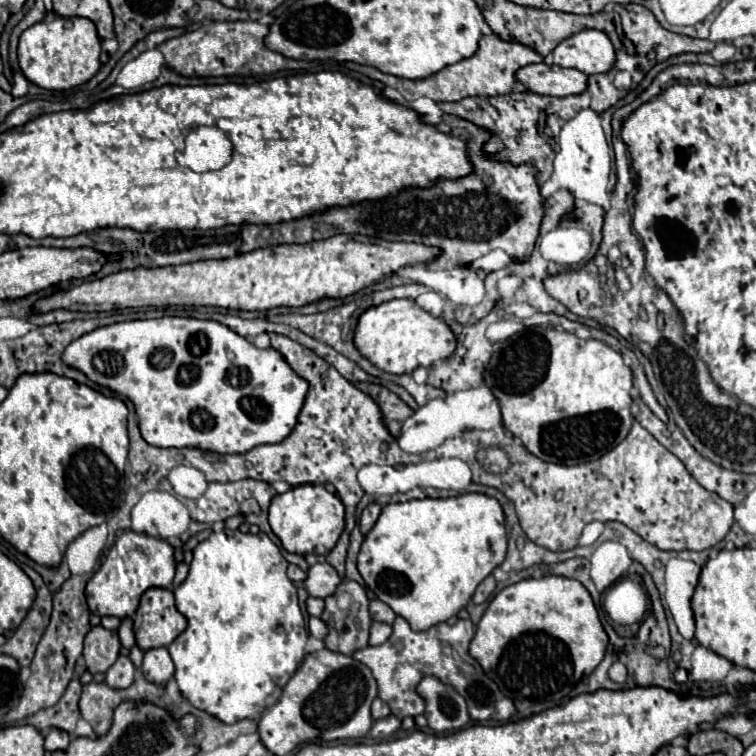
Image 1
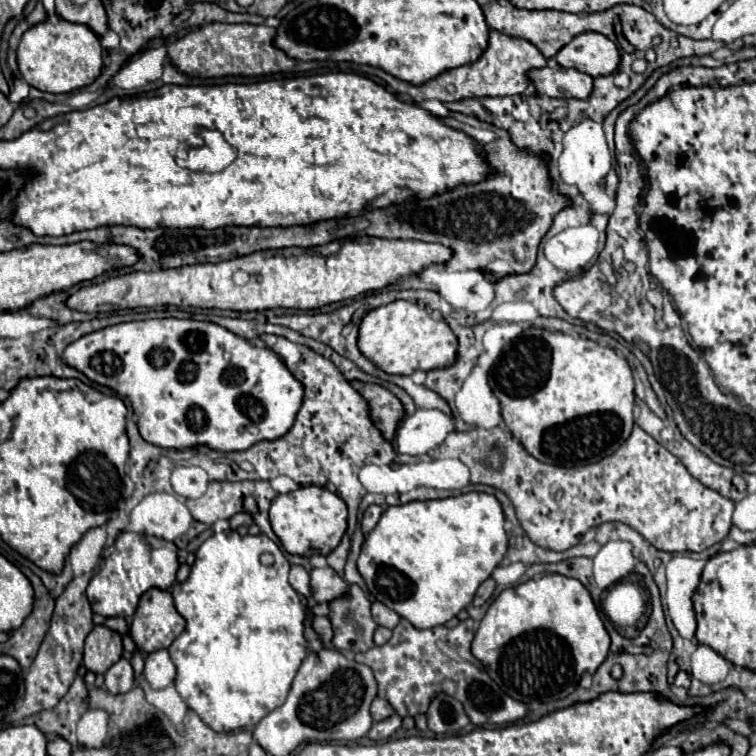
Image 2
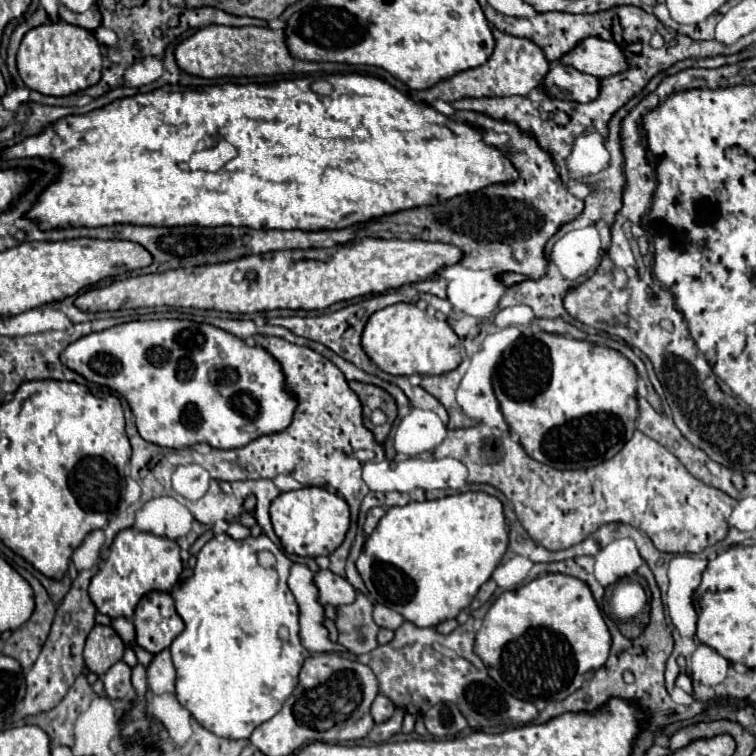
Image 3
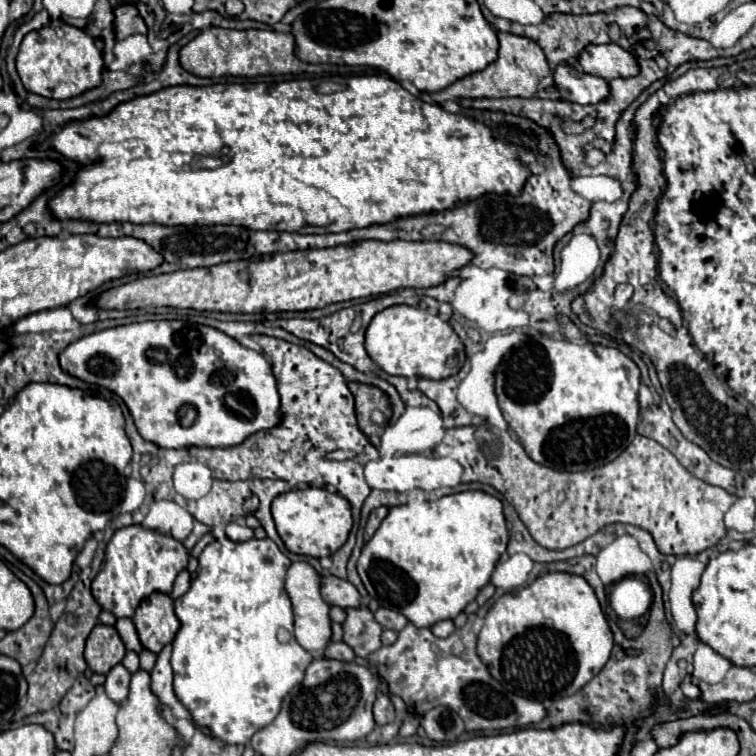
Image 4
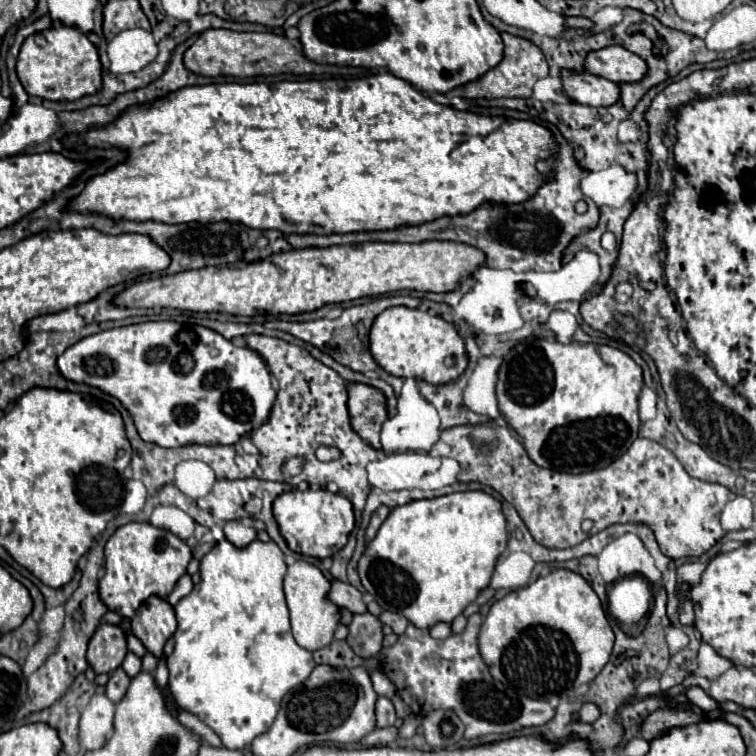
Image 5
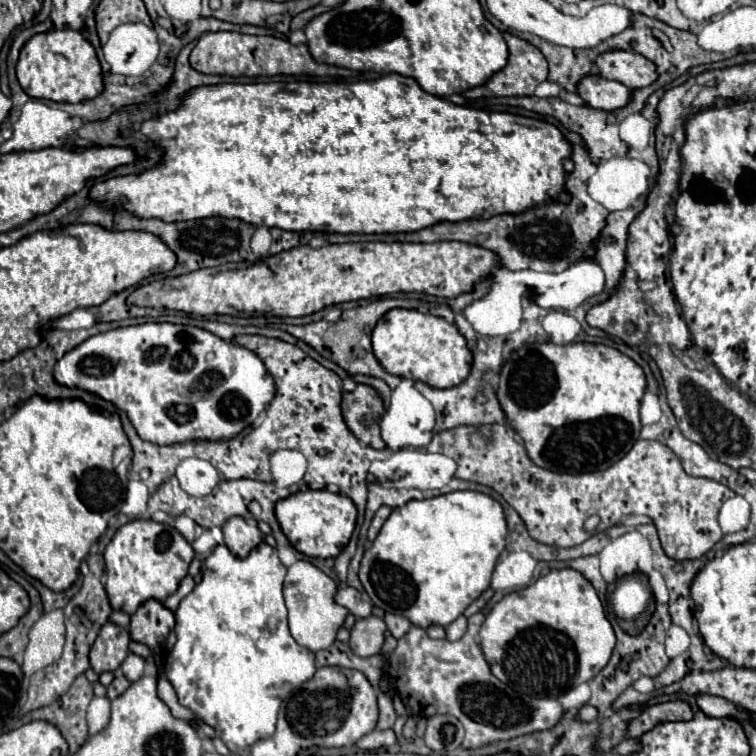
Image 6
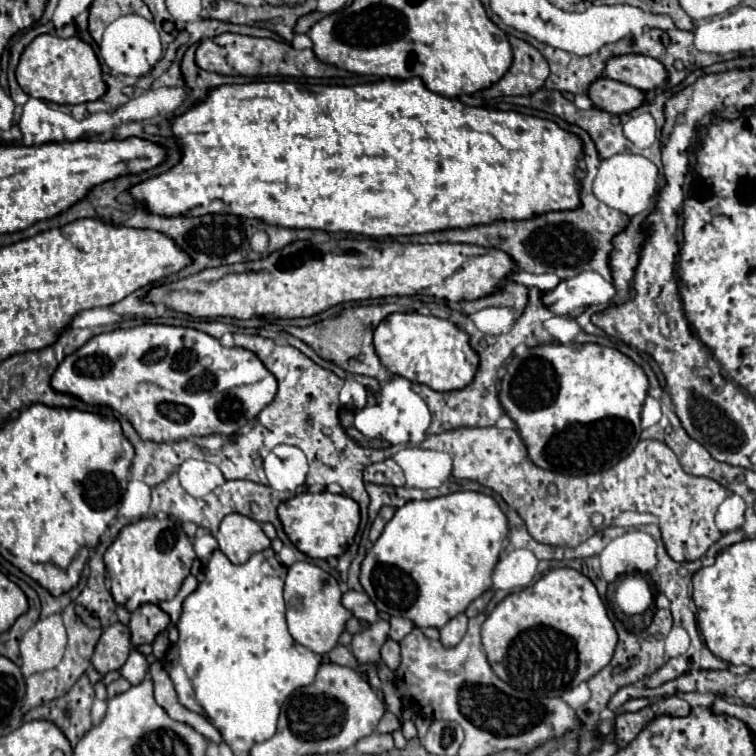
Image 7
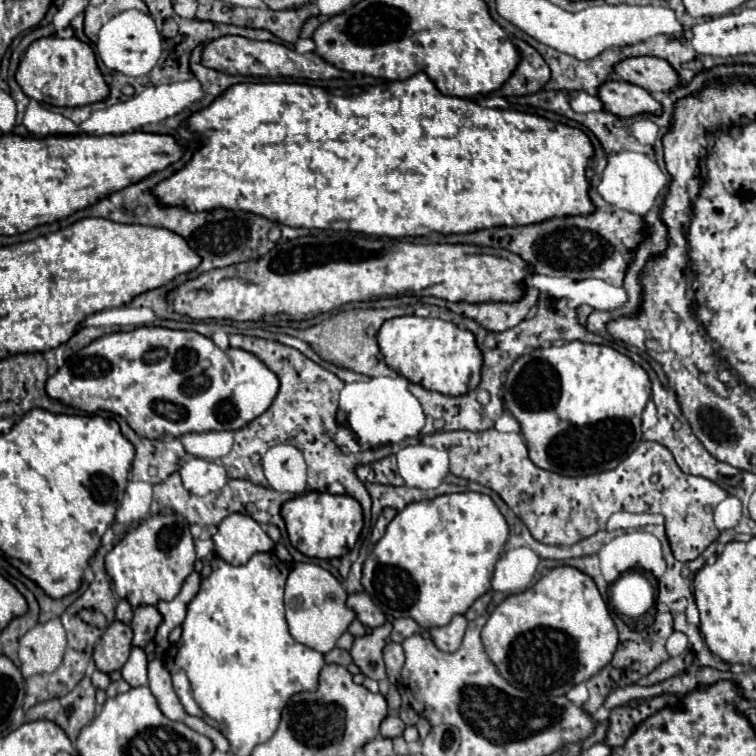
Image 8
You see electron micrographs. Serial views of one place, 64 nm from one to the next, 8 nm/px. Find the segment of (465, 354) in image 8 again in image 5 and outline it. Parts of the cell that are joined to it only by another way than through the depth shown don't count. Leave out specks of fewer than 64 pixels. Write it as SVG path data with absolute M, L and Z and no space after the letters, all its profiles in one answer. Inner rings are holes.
M406 306L388 308L374 320L370 330L370 352L388 374L428 380L428 384L448 384L458 380L468 366L468 352L454 324L442 320L440 316Z

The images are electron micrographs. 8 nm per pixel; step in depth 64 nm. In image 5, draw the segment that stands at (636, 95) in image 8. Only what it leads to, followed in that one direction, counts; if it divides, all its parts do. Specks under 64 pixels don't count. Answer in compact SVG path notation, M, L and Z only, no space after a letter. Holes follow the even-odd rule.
M564 70L562 82L564 82L566 96L578 104L600 108L600 106L612 106L620 100L620 86L616 82L604 80L590 72L574 74Z

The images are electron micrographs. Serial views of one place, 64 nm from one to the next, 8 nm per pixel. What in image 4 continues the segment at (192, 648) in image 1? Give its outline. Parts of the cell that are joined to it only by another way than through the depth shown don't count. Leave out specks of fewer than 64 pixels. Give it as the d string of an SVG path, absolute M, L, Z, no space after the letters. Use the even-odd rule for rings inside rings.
M220 538L208 544L198 560L200 564L190 590L176 600L180 630L174 636L170 660L174 670L174 692L198 726L208 726L214 736L226 744L246 746L260 728L276 718L282 698L304 680L304 668L312 662L312 654L292 636L292 606L284 590L284 576L290 560L270 538L252 538L248 542ZM280 630L290 634L288 642L278 640Z

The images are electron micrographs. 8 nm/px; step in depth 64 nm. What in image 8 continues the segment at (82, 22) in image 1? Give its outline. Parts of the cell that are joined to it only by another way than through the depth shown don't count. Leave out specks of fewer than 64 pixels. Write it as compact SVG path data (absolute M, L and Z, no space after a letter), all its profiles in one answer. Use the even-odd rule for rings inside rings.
M48 36L34 40L20 60L16 82L28 98L50 106L86 106L104 102L110 94L90 44L80 42L78 38L62 40L58 36Z

